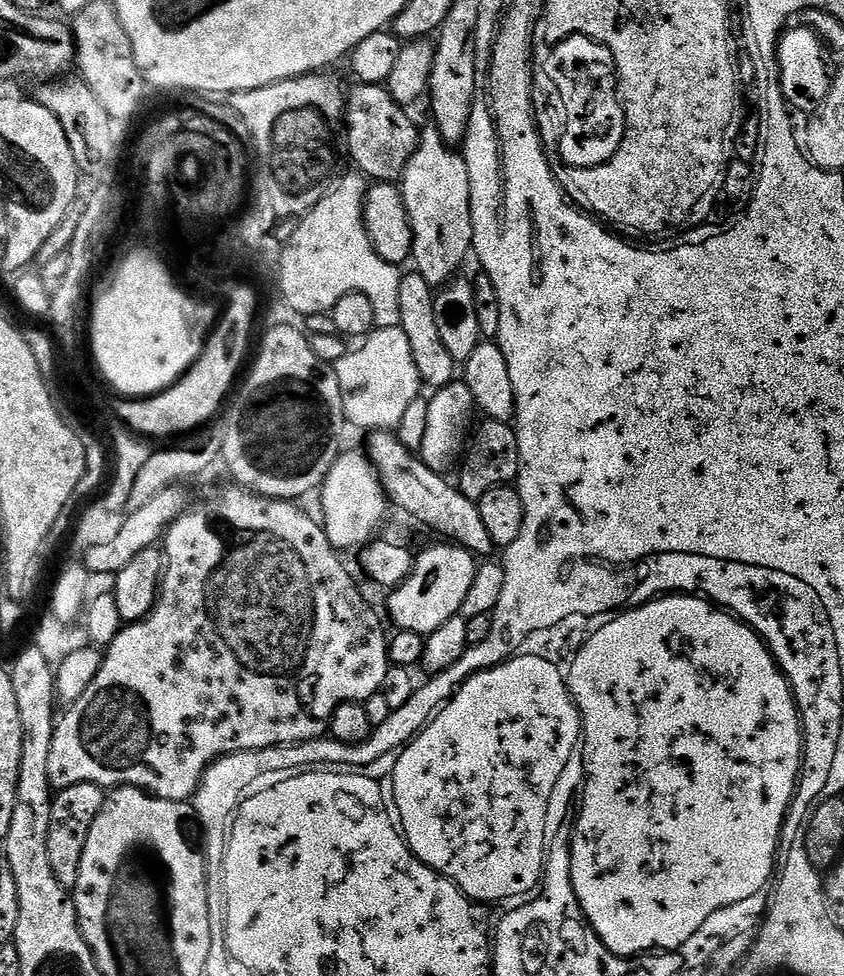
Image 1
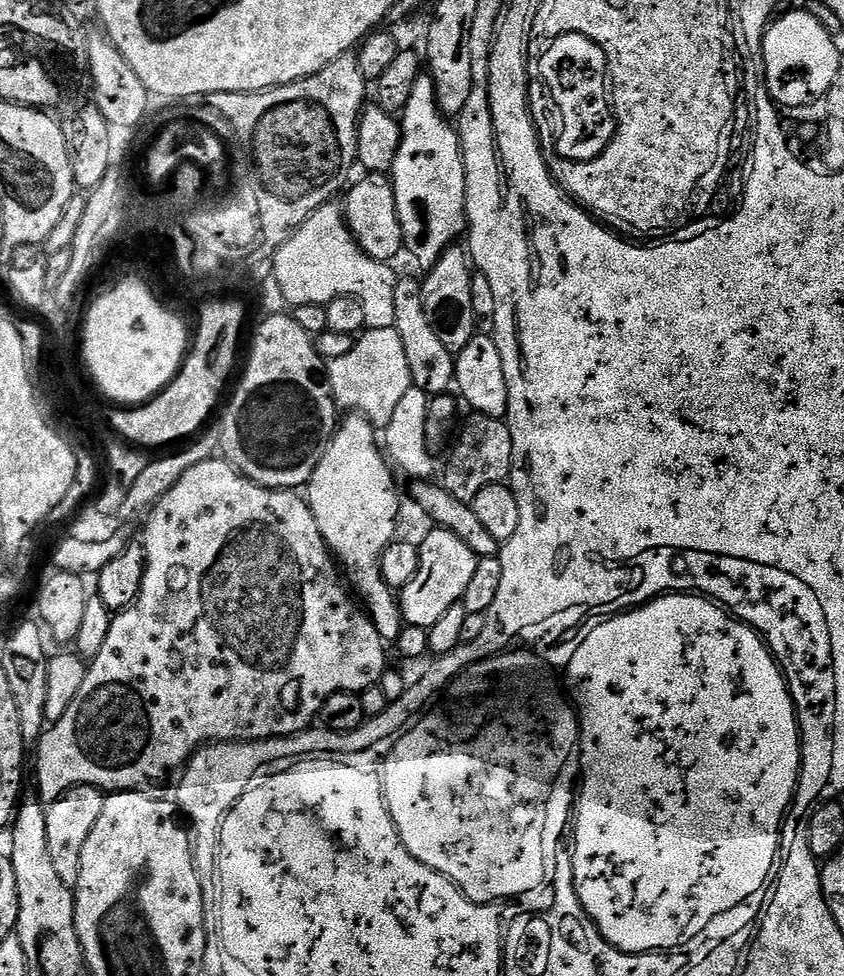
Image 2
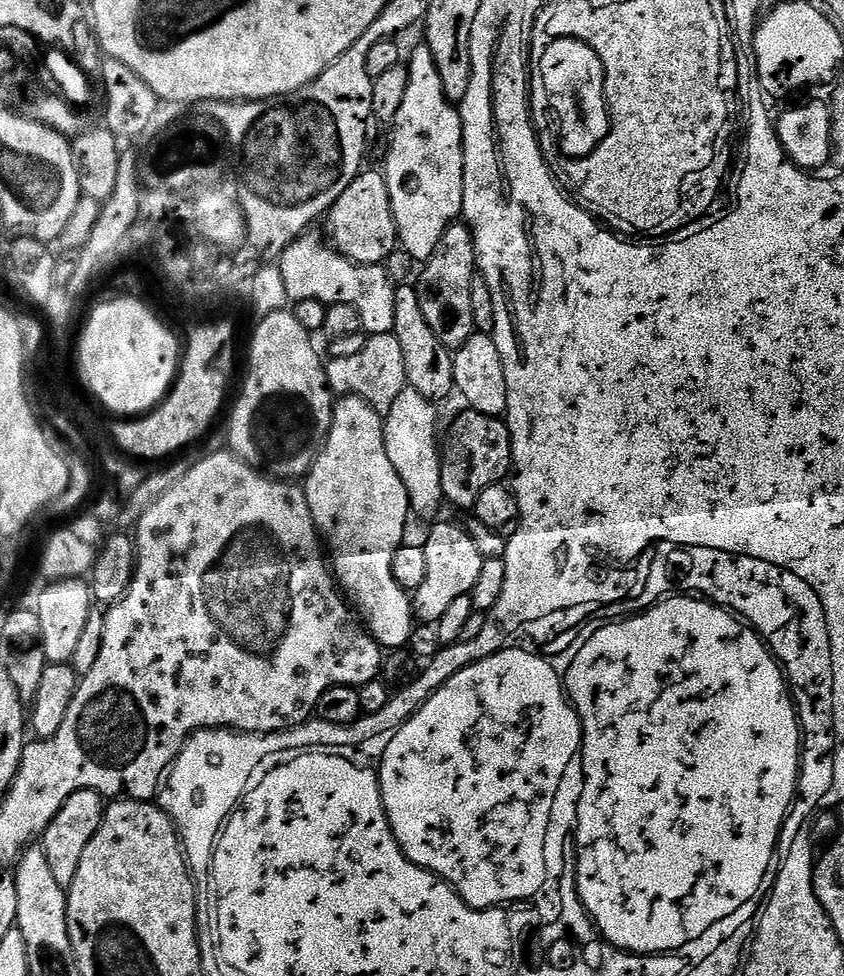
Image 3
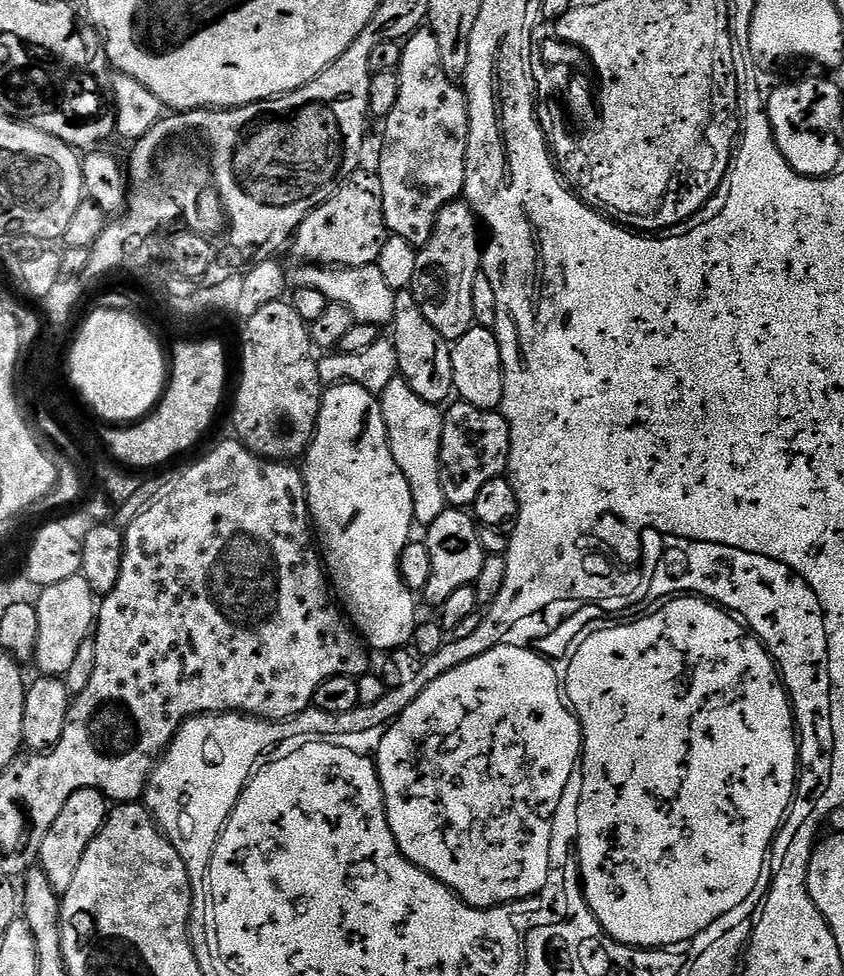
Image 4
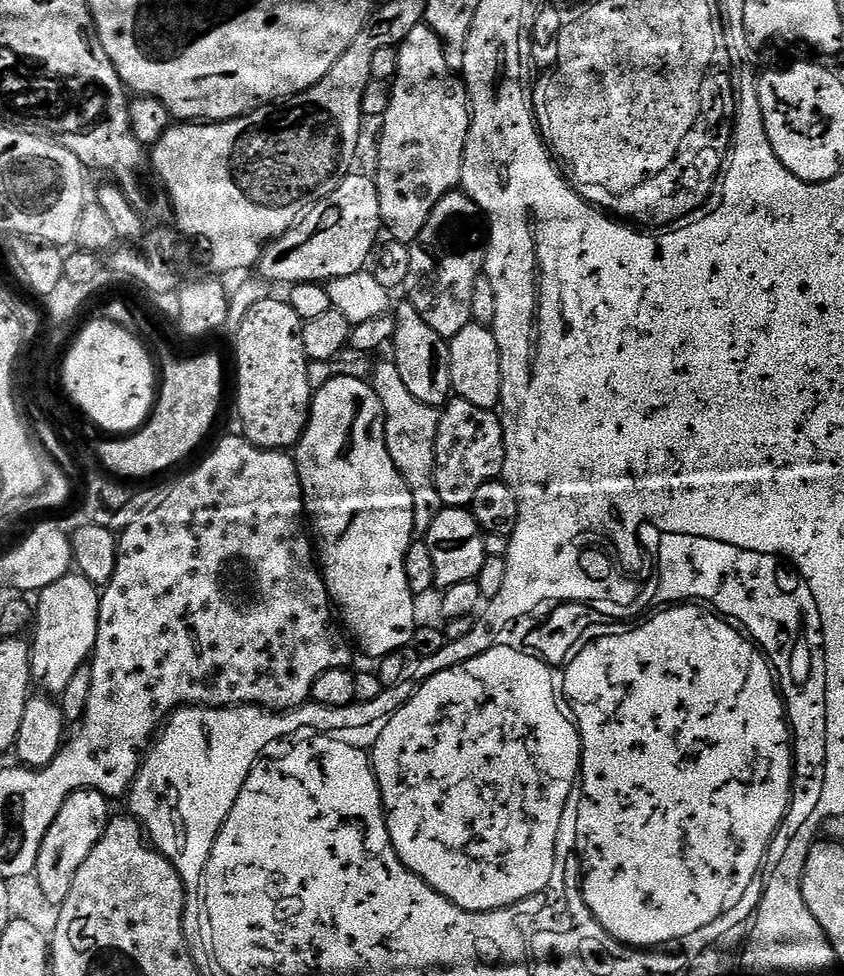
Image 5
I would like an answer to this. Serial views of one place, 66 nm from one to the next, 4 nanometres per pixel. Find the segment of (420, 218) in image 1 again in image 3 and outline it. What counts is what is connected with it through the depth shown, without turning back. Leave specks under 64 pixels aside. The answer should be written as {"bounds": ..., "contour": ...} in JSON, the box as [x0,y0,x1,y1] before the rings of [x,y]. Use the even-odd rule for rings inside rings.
{"bounds":[382,46,464,262],"contour":[[[427,46],[414,49],[406,63],[410,86],[406,88],[406,99],[390,125],[392,145],[388,148],[382,171],[390,190],[399,247],[405,248],[417,262],[423,262],[438,250],[442,234],[461,219],[464,210],[464,120],[459,107],[448,100],[446,90],[442,88],[442,74],[438,74],[434,54]]]}

